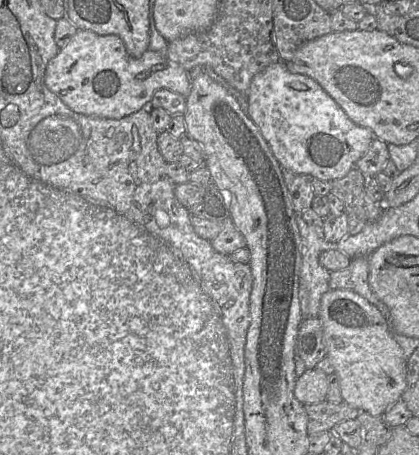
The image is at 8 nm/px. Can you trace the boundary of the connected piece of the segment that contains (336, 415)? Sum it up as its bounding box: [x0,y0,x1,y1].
[304,400,360,437]

